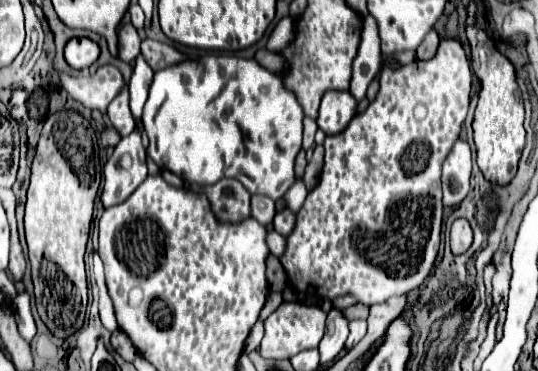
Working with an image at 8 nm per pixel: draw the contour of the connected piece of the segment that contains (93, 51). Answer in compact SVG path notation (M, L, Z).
M71 38L65 46L65 60L71 68L89 68L99 58L99 46L89 38Z

